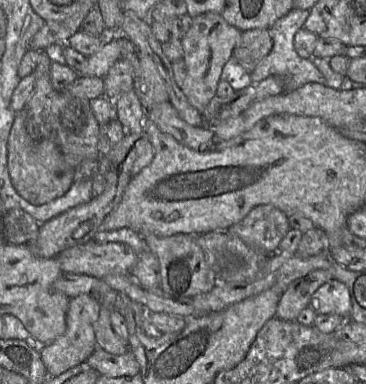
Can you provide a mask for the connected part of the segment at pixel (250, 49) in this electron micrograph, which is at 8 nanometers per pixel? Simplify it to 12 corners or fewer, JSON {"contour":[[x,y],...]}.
{"contour":[[269,29],[242,33],[233,54],[253,72],[272,48]]}

